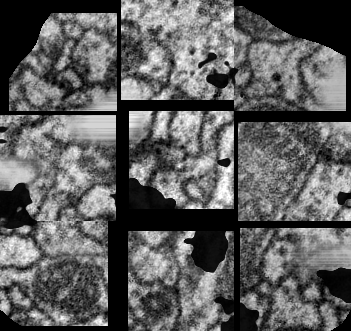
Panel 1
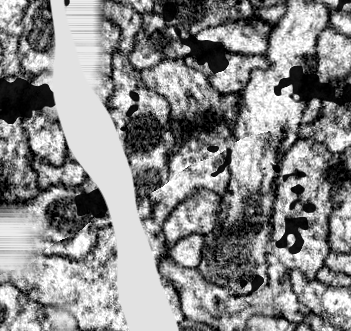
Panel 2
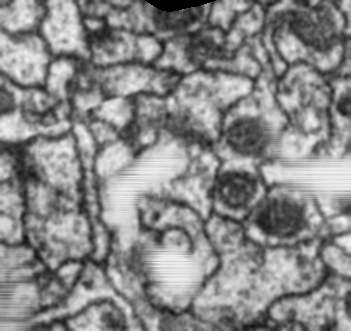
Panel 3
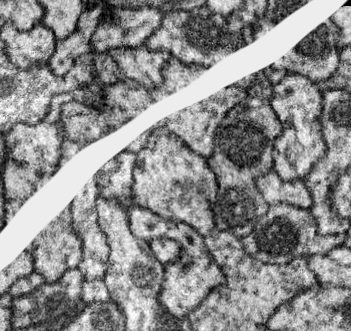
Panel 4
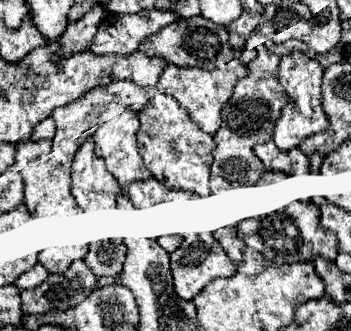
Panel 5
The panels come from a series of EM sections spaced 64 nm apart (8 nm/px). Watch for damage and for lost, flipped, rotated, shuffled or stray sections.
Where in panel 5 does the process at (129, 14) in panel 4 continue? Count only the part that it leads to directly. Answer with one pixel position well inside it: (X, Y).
(118, 34)

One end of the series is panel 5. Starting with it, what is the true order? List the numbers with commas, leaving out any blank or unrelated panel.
5, 4, 3, 2, 1

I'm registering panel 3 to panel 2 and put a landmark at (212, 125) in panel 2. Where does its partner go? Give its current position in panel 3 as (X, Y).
(172, 130)

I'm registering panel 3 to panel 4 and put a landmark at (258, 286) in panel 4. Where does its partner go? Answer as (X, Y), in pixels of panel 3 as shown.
(261, 273)

